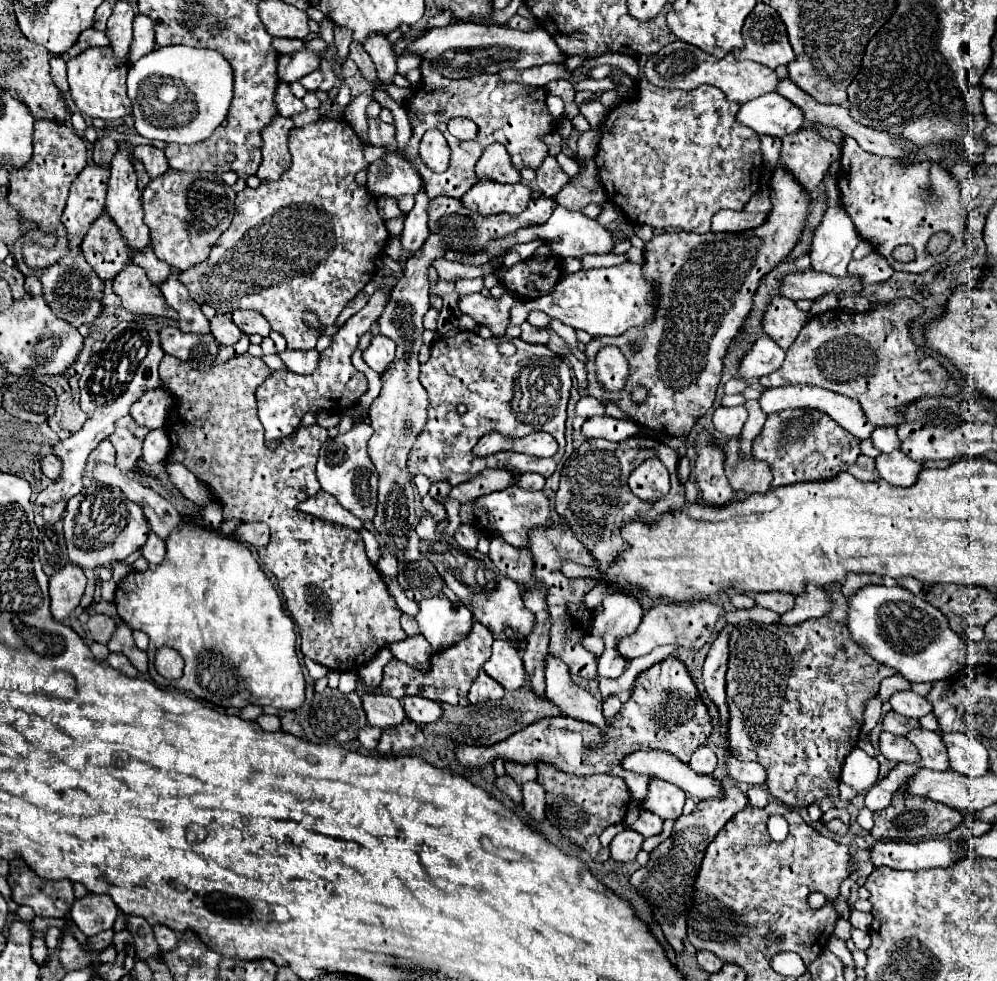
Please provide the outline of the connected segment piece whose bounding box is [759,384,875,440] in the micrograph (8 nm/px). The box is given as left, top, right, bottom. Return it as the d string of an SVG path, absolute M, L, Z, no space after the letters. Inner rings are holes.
M797 384L797 386L785 386L785 388L771 388L771 390L765 390L763 392L763 396L759 398L759 404L761 404L761 410L765 414L781 412L781 410L791 410L791 408L817 408L817 410L823 410L839 426L843 426L847 432L851 432L859 440L869 438L871 432L875 430L875 426L865 418L865 414L863 414L863 410L861 410L861 406L859 406L857 400L847 398L847 396L841 396L841 394L835 394L835 392L825 390L825 388L817 388L817 386Z

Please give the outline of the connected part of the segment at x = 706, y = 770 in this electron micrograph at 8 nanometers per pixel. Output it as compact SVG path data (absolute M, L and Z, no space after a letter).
M699 746L693 756L691 756L691 762L689 762L689 768L697 774L705 774L705 776L711 776L713 770L717 766L717 756L715 752L709 748L709 746Z

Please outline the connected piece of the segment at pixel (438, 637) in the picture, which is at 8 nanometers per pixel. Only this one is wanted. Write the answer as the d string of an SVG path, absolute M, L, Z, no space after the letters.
M433 596L419 602L415 620L419 624L419 634L433 646L433 650L443 650L443 646L453 646L459 638L467 636L473 616L465 604L453 604L445 596Z

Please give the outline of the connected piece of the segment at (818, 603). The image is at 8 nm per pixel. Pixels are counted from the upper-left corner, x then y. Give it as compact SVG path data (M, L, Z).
M807 584L807 590L795 598L793 610L781 616L781 624L799 624L809 618L821 618L831 610L831 592L823 592L823 588L815 588L815 584Z

